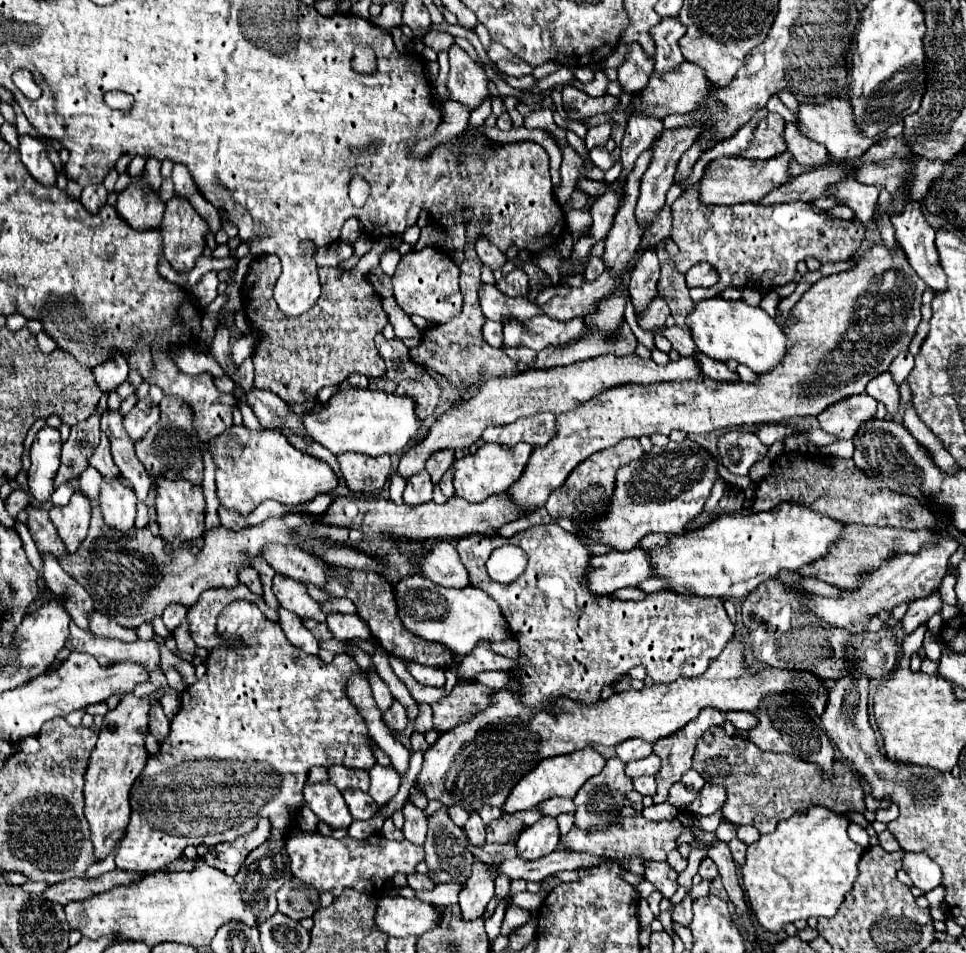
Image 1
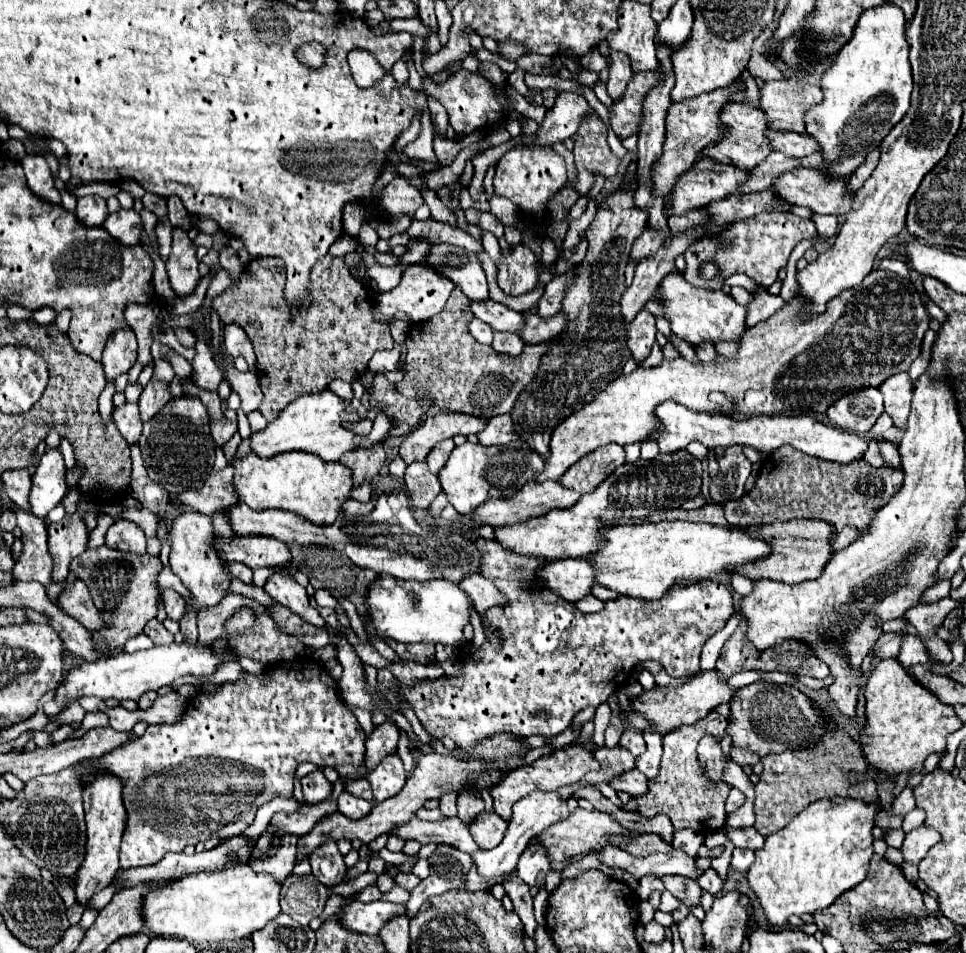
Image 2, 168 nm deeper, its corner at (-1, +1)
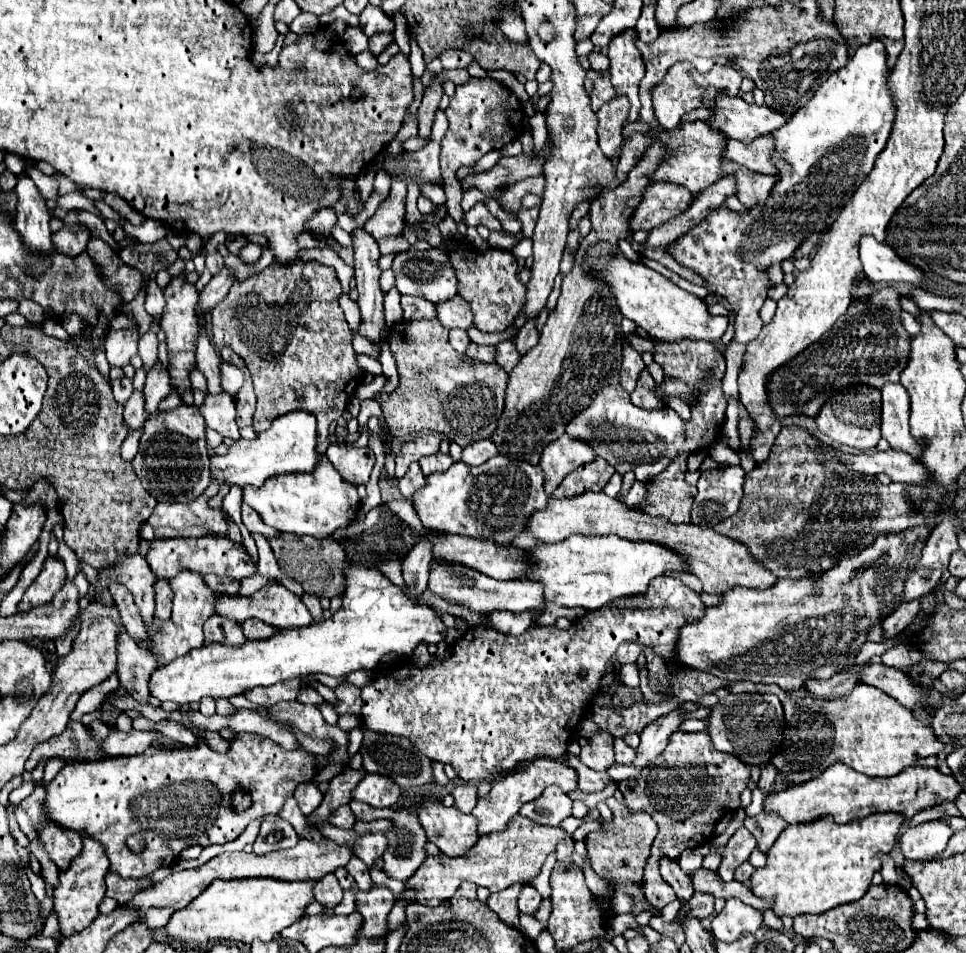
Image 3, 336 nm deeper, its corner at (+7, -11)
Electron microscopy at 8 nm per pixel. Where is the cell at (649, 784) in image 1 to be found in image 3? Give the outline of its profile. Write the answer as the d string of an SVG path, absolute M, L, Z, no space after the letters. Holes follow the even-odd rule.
M568 756L568 762L572 764L572 768L578 770L578 788L582 792L600 792L606 788L606 784L612 782L612 778L606 772L594 772L590 768L586 768L578 756Z

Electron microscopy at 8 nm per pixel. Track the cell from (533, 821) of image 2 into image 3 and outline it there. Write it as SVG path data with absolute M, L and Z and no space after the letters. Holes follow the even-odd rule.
M548 786L540 798L526 802L520 808L520 816L532 818L532 822L542 826L560 826L560 822L568 818L570 812L572 800L556 786Z

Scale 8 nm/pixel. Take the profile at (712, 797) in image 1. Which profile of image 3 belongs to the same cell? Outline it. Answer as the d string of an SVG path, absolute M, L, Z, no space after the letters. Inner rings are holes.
M674 732L666 750L654 760L654 764L650 764L650 768L646 768L646 774L638 776L638 780L626 780L618 784L626 806L632 812L650 814L660 828L652 846L652 856L644 870L644 894L652 906L664 908L676 900L672 886L658 874L660 854L678 860L684 850L708 844L714 836L716 822L724 814L740 808L740 794L748 782L750 768L736 756L718 752L706 732ZM684 782L688 788L680 788ZM700 824L708 826L702 828Z

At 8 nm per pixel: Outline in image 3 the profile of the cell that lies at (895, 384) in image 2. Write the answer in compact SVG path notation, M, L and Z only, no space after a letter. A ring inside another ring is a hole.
M900 384L882 386L882 438L888 440L892 450L918 456L918 440L910 436L908 410L910 400L906 400L906 390Z

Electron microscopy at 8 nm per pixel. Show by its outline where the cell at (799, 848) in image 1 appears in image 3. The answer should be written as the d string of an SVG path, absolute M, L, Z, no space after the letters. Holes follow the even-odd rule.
M874 814L846 824L836 824L830 816L788 826L766 852L766 866L754 870L752 892L762 900L772 900L778 918L800 914L824 914L826 910L860 900L872 884L872 874L880 870L878 852L890 852L904 816Z

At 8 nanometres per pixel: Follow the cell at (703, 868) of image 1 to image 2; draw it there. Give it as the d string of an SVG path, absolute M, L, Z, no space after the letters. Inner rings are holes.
M708 868L708 870L698 878L698 884L700 884L706 892L710 892L712 896L718 896L718 894L722 892L722 880L718 878L718 874L716 874L712 868Z

